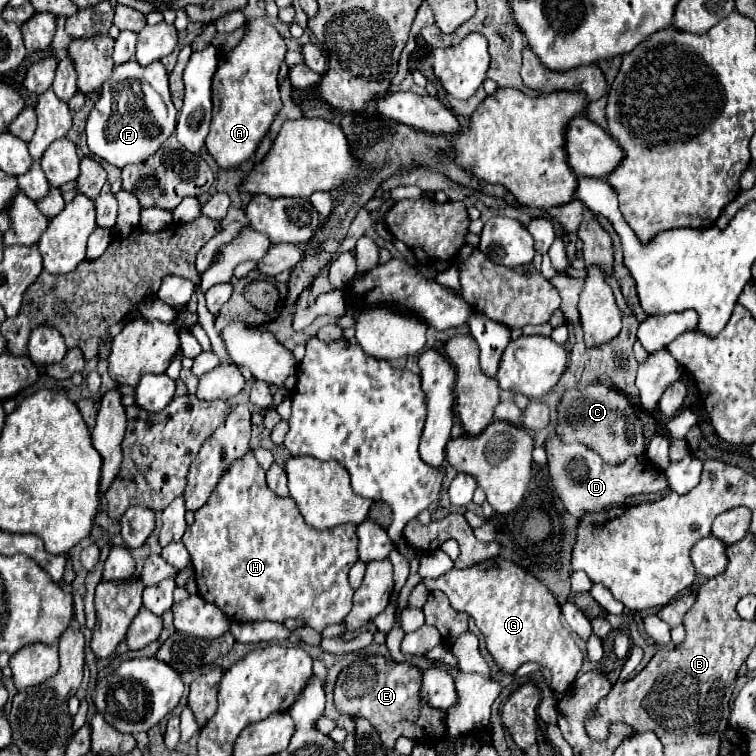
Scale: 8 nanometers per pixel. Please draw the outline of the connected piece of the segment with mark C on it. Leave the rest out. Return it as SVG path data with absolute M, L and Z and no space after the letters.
M604 384L566 392L558 406L558 416L562 416L562 420L556 432L564 444L580 442L590 450L596 450L596 454L600 454L600 458L604 458L604 462L612 466L622 464L630 454L640 456L644 452L642 422L636 418L632 404L626 396L618 394L616 390Z

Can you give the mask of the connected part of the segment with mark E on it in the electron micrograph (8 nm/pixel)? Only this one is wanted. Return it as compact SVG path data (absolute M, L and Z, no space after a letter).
M364 656L342 670L334 688L336 708L350 718L366 718L380 734L384 748L394 748L400 736L412 740L442 740L444 714L422 704L422 672L408 662L386 660L384 656Z

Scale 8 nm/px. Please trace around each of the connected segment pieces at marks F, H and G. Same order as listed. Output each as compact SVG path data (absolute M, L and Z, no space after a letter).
M128 60L116 66L104 84L100 98L86 120L86 138L92 154L122 168L152 156L162 142L174 134L174 126L176 108L170 100L168 72L164 64L158 60L150 66L140 66L136 60Z
M252 452L246 454L242 460L234 462L230 466L230 470L222 476L222 480L218 482L218 486L214 488L212 496L208 498L208 502L196 510L196 520L192 526L186 528L184 532L184 538L182 538L188 554L190 554L190 560L192 560L192 566L194 566L194 574L196 574L196 586L198 586L198 594L206 600L206 602L212 602L214 606L218 606L226 618L230 622L260 622L260 620L268 620L268 622L278 622L282 624L284 620L298 620L302 622L302 626L308 626L308 628L314 628L316 632L322 632L326 626L330 624L340 624L344 622L344 618L348 616L350 608L352 608L352 586L348 584L348 572L350 568L358 562L358 552L356 552L356 546L358 546L358 538L356 538L356 526L352 524L342 524L342 526L334 526L332 530L324 530L324 532L318 532L314 528L310 528L296 502L292 502L290 496L286 498L280 498L276 494L272 494L272 490L268 490L268 484L266 484L266 474L264 470L256 464Z
M494 558L464 570L452 568L436 580L424 580L424 584L430 592L442 590L454 610L466 612L474 618L502 672L514 672L524 663L536 662L551 672L550 687L556 694L564 694L576 680L584 655L558 618L558 602L554 594L524 568L510 560Z

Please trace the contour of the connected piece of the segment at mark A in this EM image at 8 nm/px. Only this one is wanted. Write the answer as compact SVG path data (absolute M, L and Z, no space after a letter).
M254 20L246 26L248 32L242 42L220 58L212 82L214 118L206 138L206 148L222 170L234 170L250 160L282 108L278 94L278 70L284 62L286 44L266 20Z

